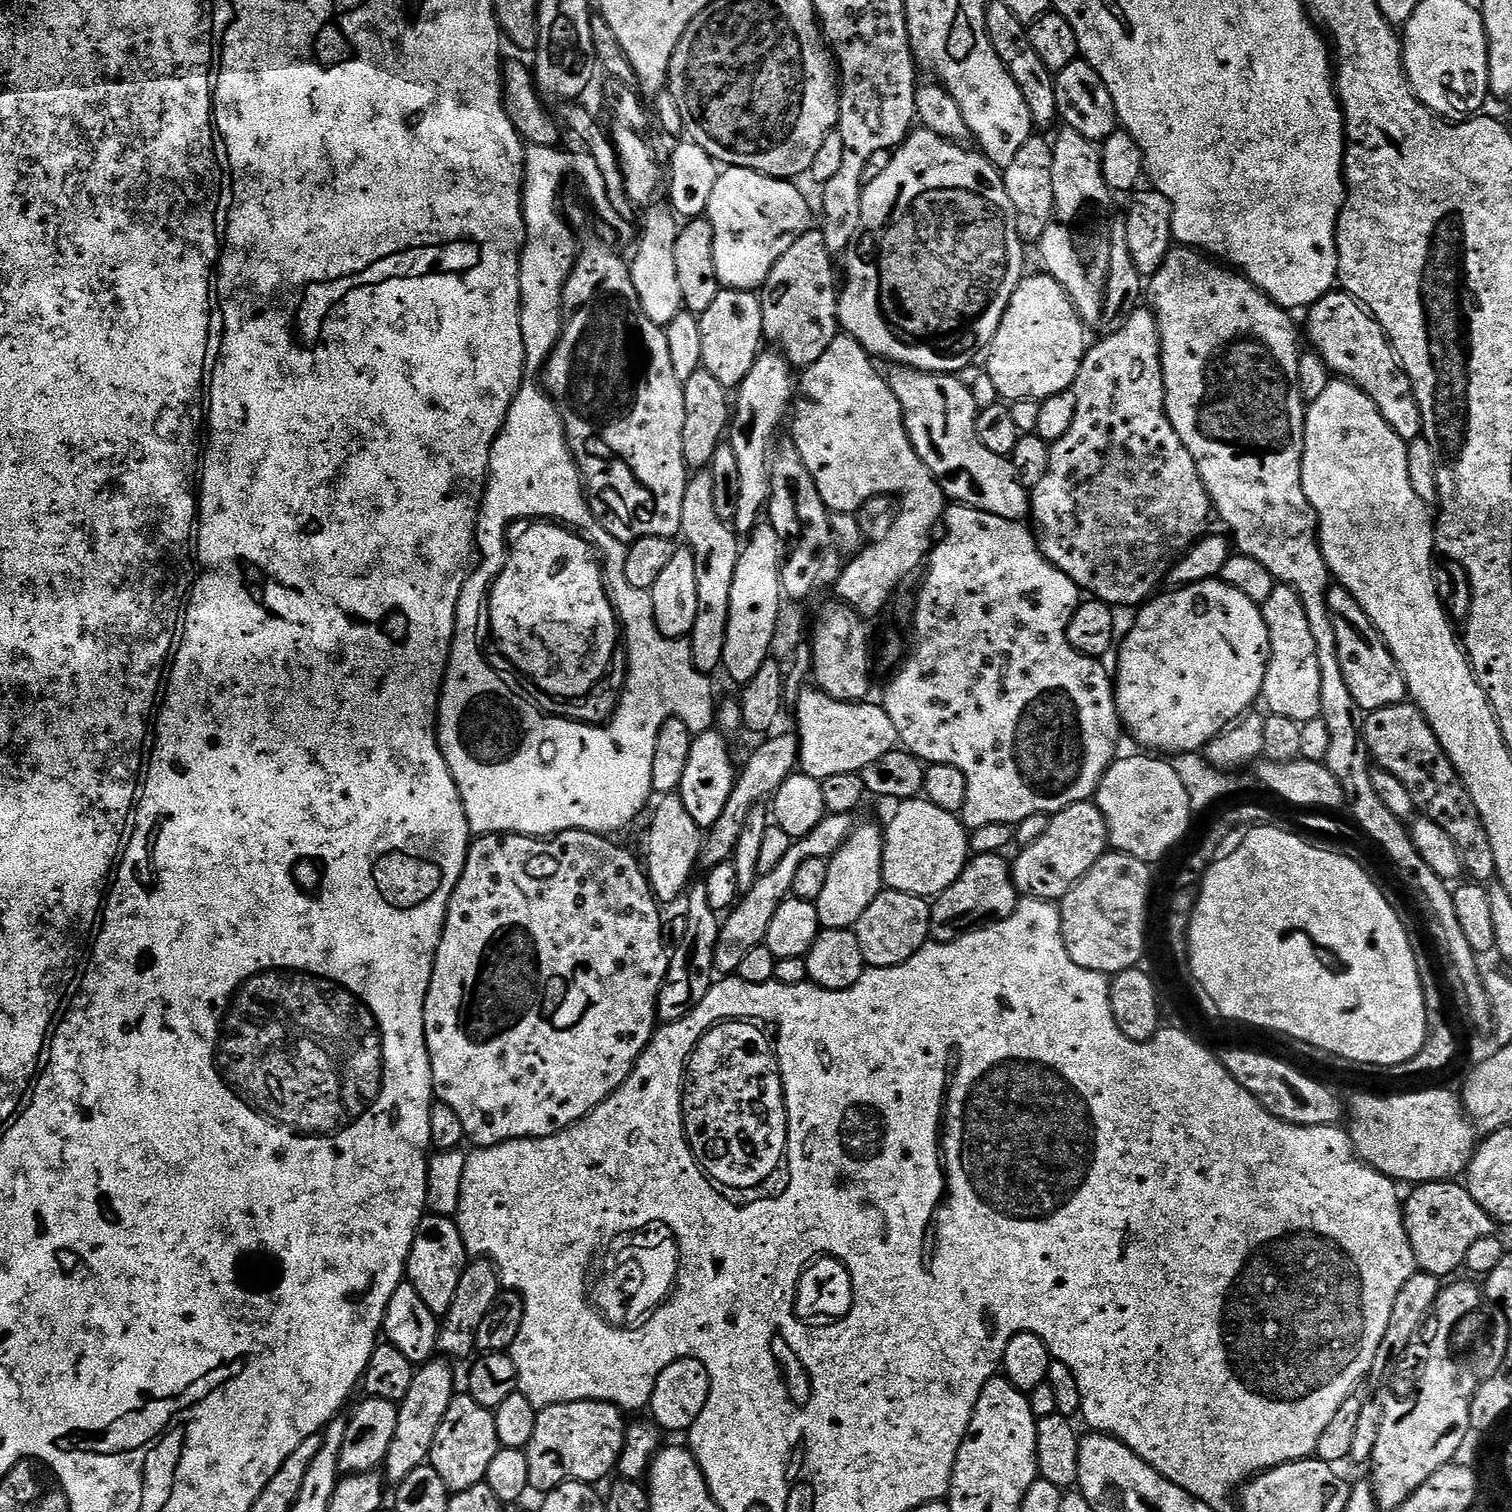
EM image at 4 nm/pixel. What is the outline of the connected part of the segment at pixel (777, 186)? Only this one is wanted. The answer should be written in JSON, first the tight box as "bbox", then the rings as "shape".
{"bbox":[706,167,809,292],"shape":[[[725,167],[718,182],[714,182],[714,195],[706,219],[714,232],[714,266],[718,266],[718,278],[725,288],[737,288],[747,292],[759,289],[770,274],[774,262],[794,246],[803,232],[809,231],[808,200],[796,189],[795,183],[775,180],[754,170]]]}

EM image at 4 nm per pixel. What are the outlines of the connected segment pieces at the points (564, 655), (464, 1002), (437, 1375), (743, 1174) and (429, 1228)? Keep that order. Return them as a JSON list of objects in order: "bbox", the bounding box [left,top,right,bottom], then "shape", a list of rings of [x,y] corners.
[{"bbox":[488,522,620,700],"shape":[[[534,522],[531,524],[534,525],[520,535],[513,546],[511,543],[509,552],[505,557],[503,569],[493,581],[492,589],[489,592],[488,626],[490,634],[492,632],[501,654],[508,660],[506,662],[517,668],[539,689],[557,699],[580,700],[586,697],[609,671],[613,652],[618,647],[620,640],[619,621],[605,592],[603,567],[599,559],[594,558],[589,546],[586,544],[588,542],[567,527],[554,522]]]},{"bbox":[424,828,670,1148],"shape":[[[575,828],[569,832],[559,832],[556,836],[541,838],[539,836],[518,836],[515,834],[493,834],[490,836],[476,836],[468,845],[468,857],[466,866],[462,870],[462,878],[458,878],[458,886],[454,886],[454,894],[450,894],[450,902],[446,910],[446,922],[442,930],[442,938],[438,942],[438,950],[432,967],[430,986],[424,1003],[424,1033],[426,1034],[426,1046],[430,1054],[430,1066],[432,1067],[432,1090],[435,1099],[439,1103],[450,1106],[454,1114],[458,1114],[462,1122],[462,1130],[469,1141],[473,1140],[476,1148],[493,1148],[504,1144],[508,1140],[533,1140],[543,1136],[553,1136],[571,1124],[576,1124],[588,1113],[594,1111],[604,1099],[614,1094],[626,1082],[626,1078],[636,1065],[636,1059],[646,1050],[646,1046],[652,1040],[658,1027],[656,1003],[660,997],[660,991],[664,985],[664,979],[668,973],[670,959],[669,949],[664,947],[664,924],[660,920],[661,905],[652,895],[652,887],[648,884],[648,874],[643,863],[636,861],[636,856],[628,848],[615,844],[615,839],[599,832],[586,832],[583,828]]]},{"bbox":[382,1358,458,1481],"shape":[[[433,1358],[427,1364],[416,1368],[414,1382],[410,1382],[406,1398],[398,1405],[398,1430],[394,1442],[390,1442],[390,1450],[382,1465],[383,1475],[389,1481],[402,1481],[406,1474],[418,1470],[418,1466],[429,1463],[434,1446],[434,1434],[438,1434],[438,1426],[442,1426],[442,1418],[446,1418],[446,1410],[450,1410],[450,1402],[458,1392],[451,1366],[453,1367],[451,1363],[443,1359]]]},{"bbox":[683,1021,788,1191],"shape":[[[720,1021],[699,1040],[686,1065],[683,1114],[685,1140],[705,1175],[734,1184],[743,1191],[757,1189],[783,1163],[788,1146],[788,1108],[771,1039],[751,1021]]]},{"bbox":[406,1215,470,1318],"shape":[[[425,1215],[412,1243],[412,1252],[406,1265],[406,1280],[422,1294],[422,1302],[438,1318],[443,1318],[454,1302],[454,1290],[458,1290],[458,1278],[462,1278],[470,1257],[464,1249],[462,1234],[455,1219],[447,1216]]]}]

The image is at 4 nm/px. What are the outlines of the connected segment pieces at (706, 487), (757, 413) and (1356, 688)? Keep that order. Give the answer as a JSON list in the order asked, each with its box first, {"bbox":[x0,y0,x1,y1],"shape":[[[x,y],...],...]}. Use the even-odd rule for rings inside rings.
[{"bbox":[682,470,742,674],"shape":[[[696,470],[689,475],[686,498],[682,498],[683,543],[694,554],[698,574],[698,615],[690,633],[692,661],[699,672],[712,674],[724,662],[726,630],[730,618],[730,590],[734,586],[734,570],[742,551],[737,533],[714,510],[714,478],[711,471]]]},{"bbox":[730,350,794,533],"shape":[[[764,350],[761,351],[760,357],[754,362],[754,366],[750,370],[750,374],[746,374],[746,378],[740,383],[739,389],[735,393],[737,396],[736,398],[734,396],[734,411],[731,413],[730,419],[730,443],[734,454],[738,454],[738,510],[734,521],[734,528],[737,533],[751,533],[765,511],[768,502],[770,457],[773,455],[774,445],[778,440],[776,431],[779,430],[784,415],[786,415],[786,420],[794,404],[794,376],[792,380],[792,375],[794,375],[792,365],[780,355],[779,351]]]},{"bbox":[1328,586,1408,714],"shape":[[[1339,586],[1329,587],[1328,613],[1330,622],[1334,622],[1334,638],[1338,638],[1338,662],[1342,662],[1342,678],[1346,678],[1346,686],[1350,686],[1350,694],[1354,694],[1354,702],[1358,702],[1361,712],[1367,714],[1386,706],[1405,703],[1408,687],[1402,670],[1354,594]]]}]

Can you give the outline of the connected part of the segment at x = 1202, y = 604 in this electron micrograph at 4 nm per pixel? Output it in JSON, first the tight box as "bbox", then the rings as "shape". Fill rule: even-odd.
{"bbox":[1114,578,1272,754],"shape":[[[1219,578],[1203,580],[1197,584],[1186,584],[1177,587],[1175,590],[1168,591],[1172,592],[1166,593],[1165,596],[1157,595],[1155,598],[1149,599],[1135,613],[1135,615],[1137,614],[1136,621],[1133,622],[1132,629],[1128,632],[1128,637],[1125,640],[1123,637],[1119,641],[1118,652],[1120,648],[1120,657],[1116,660],[1116,672],[1114,668],[1116,709],[1120,715],[1120,723],[1126,729],[1127,735],[1129,732],[1144,747],[1141,749],[1151,750],[1156,754],[1168,754],[1164,752],[1199,753],[1224,727],[1245,715],[1255,705],[1252,704],[1255,700],[1259,701],[1261,699],[1266,670],[1268,669],[1268,660],[1272,656],[1270,634],[1264,621],[1261,605],[1250,602],[1250,598],[1246,598],[1246,594],[1238,594],[1238,590],[1234,590]]]}

